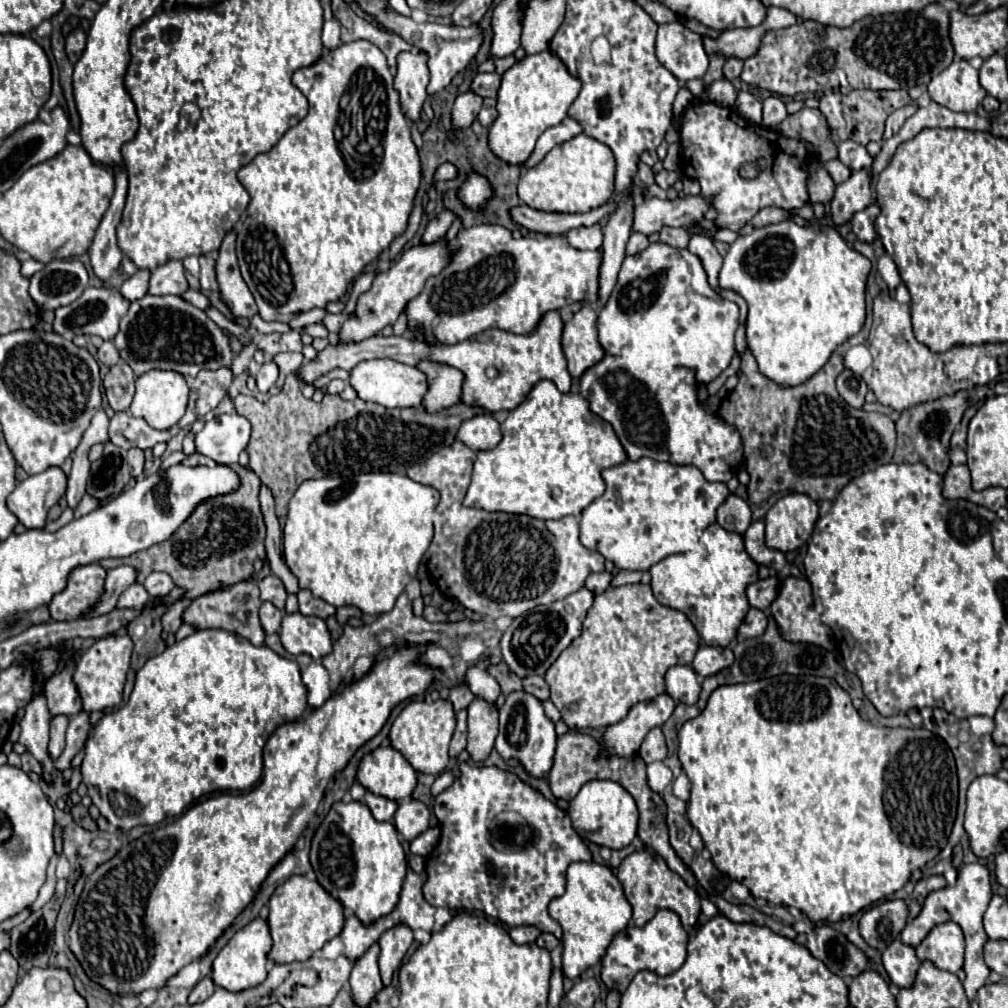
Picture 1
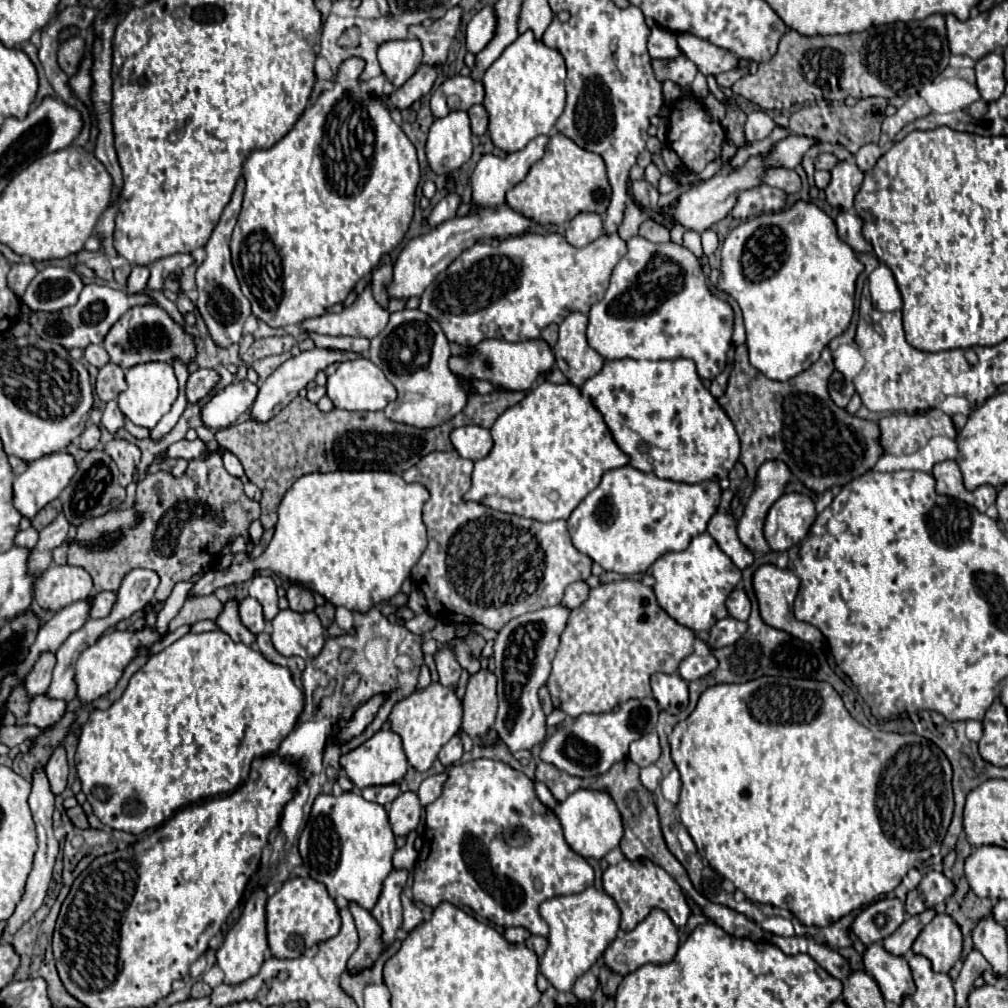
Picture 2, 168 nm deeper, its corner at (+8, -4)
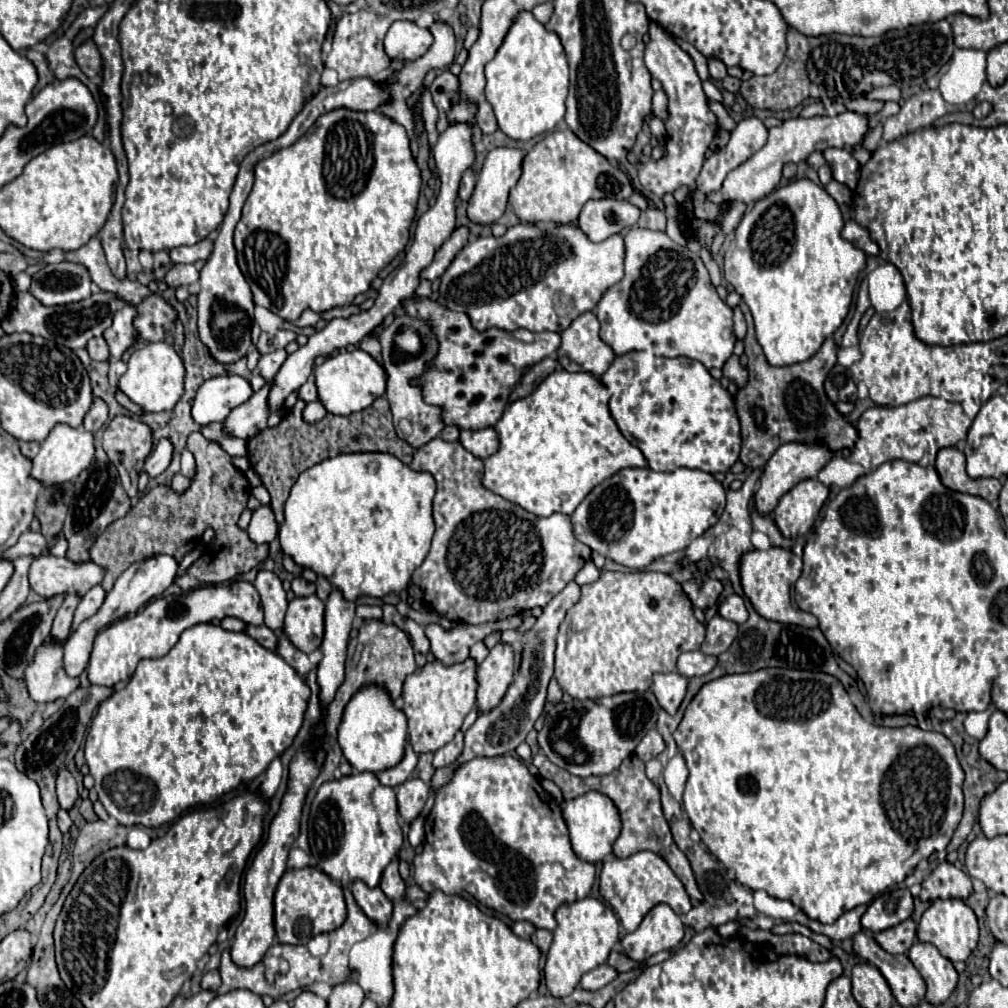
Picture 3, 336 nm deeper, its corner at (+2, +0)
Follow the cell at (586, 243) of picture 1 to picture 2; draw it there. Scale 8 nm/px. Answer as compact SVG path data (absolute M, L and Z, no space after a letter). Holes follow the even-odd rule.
M581 213L565 227L565 239L573 247L587 247L601 237L601 217L595 213Z

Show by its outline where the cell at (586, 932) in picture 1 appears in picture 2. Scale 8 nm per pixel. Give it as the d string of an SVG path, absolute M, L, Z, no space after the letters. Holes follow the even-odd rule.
M587 887L575 895L557 895L539 905L539 913L549 925L549 947L541 959L539 971L557 991L569 991L573 983L591 969L591 965L603 955L607 945L619 931L619 907L605 891Z

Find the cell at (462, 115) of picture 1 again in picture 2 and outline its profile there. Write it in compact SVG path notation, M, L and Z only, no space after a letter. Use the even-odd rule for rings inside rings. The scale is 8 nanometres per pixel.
M451 111L447 117L435 119L427 139L427 161L437 175L449 175L453 169L461 167L471 157L471 149L473 145L471 145L471 127L467 111Z

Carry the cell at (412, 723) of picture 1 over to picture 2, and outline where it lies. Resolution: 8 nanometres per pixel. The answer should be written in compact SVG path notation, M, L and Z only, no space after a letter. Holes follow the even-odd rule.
M431 683L427 689L417 689L413 695L393 707L389 715L389 725L391 731L401 737L403 751L411 767L415 767L419 773L431 769L441 747L459 731L461 713L461 703L455 697L455 691L449 687L441 687L441 683Z

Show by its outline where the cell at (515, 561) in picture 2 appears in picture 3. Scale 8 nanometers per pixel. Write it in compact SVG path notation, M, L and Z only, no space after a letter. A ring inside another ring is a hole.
M441 437L431 439L431 443L423 445L413 455L409 467L415 471L429 471L437 481L437 493L433 499L437 531L433 535L431 549L421 567L415 569L411 583L423 591L425 605L441 617L477 625L485 621L501 621L519 615L525 609L545 607L591 559L591 549L575 539L567 515L553 513L549 517L537 517L485 489L481 483L483 461L471 455L459 441L449 443Z

